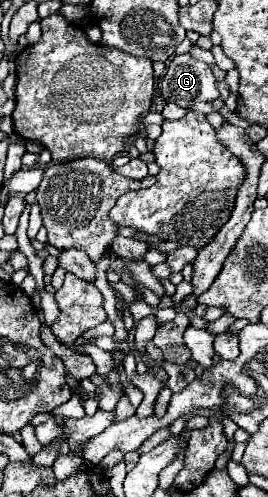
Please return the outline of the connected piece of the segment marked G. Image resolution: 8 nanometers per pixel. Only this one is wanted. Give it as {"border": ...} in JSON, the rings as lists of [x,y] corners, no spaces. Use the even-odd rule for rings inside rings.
{"border":[[[189,53],[175,55],[159,79],[159,93],[167,103],[189,107],[197,101],[215,101],[219,91],[211,67],[193,59]]]}

